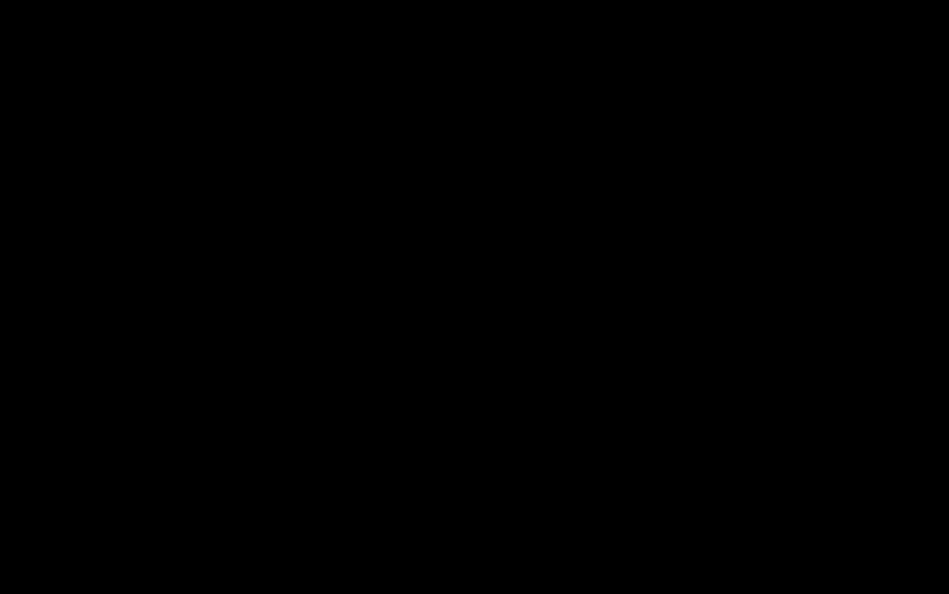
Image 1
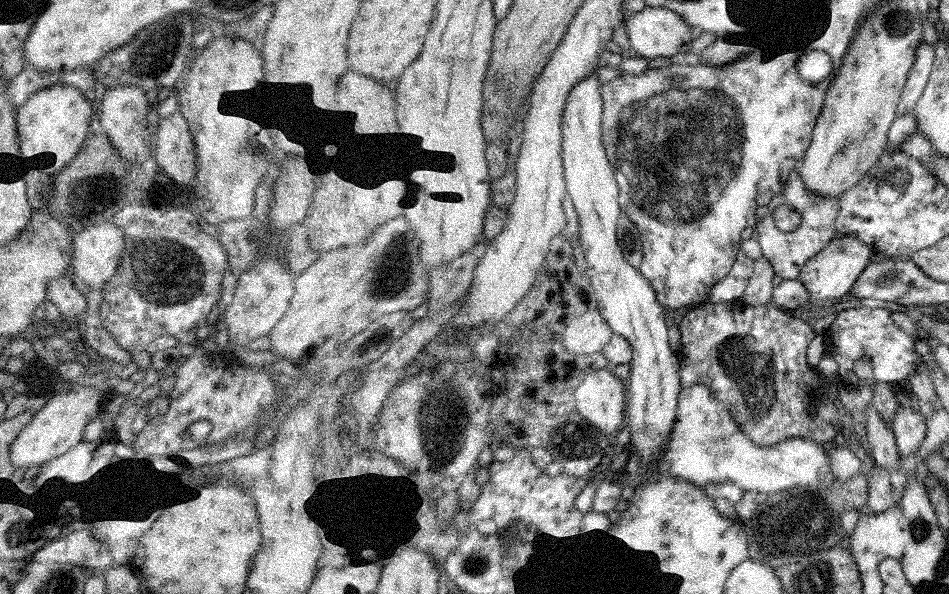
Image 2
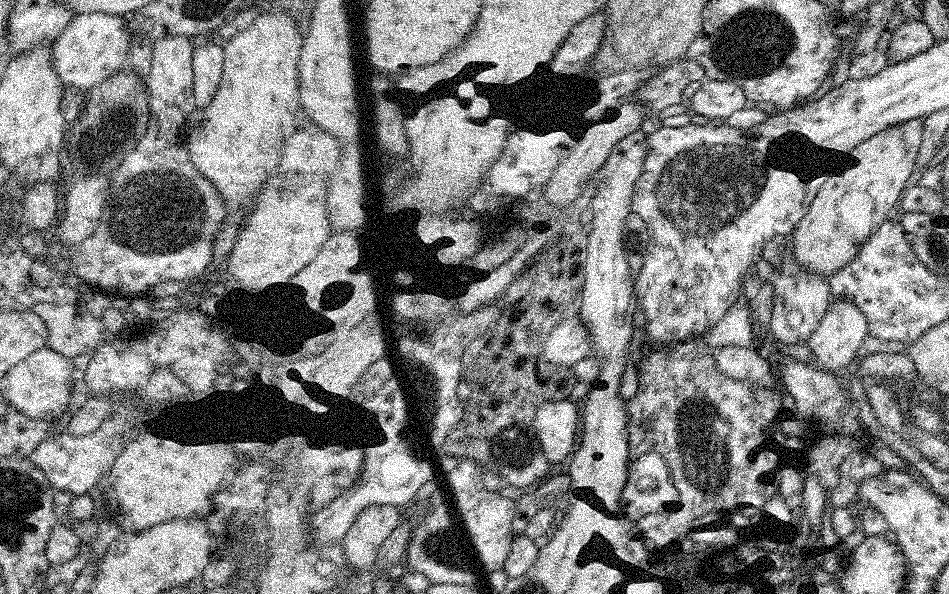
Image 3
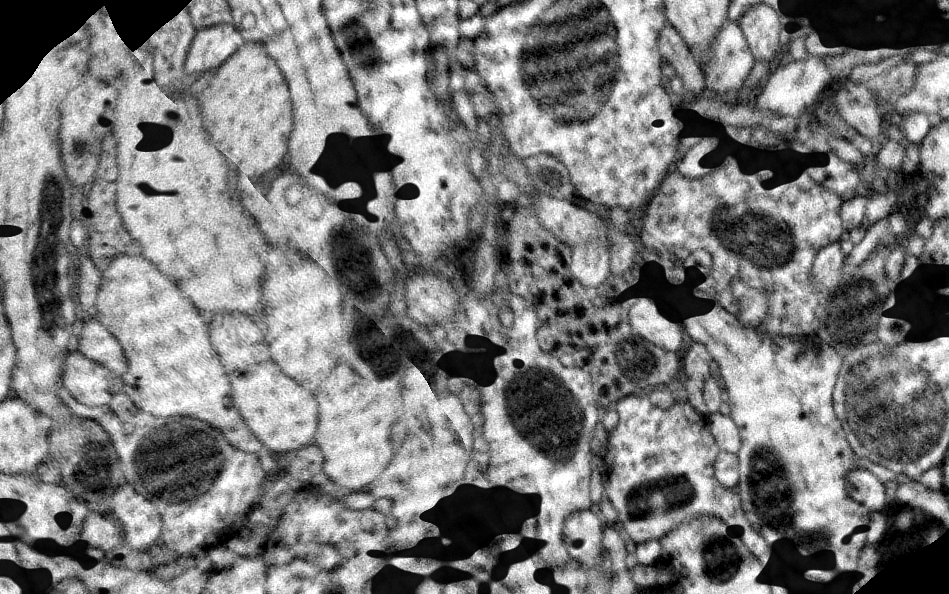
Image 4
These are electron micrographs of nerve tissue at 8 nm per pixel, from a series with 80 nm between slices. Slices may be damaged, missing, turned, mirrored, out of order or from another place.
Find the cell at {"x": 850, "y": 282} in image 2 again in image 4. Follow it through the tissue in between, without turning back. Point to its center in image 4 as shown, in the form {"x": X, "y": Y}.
{"x": 762, "y": 26}

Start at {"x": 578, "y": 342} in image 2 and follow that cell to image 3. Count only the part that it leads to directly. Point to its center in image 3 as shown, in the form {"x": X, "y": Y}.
{"x": 567, "y": 344}

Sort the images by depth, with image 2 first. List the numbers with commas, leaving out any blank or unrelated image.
2, 3, 4

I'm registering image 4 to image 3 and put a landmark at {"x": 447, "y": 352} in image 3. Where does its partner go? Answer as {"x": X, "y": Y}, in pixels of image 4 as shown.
{"x": 530, "y": 355}

